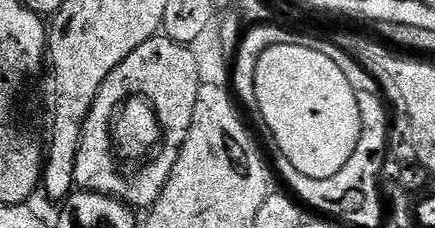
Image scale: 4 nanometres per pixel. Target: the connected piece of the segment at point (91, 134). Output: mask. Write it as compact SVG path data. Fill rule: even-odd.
M165 36L149 38L140 44L140 48L136 48L136 52L132 52L132 56L128 56L128 60L120 63L108 75L108 80L100 84L100 92L96 92L92 112L88 112L88 120L84 120L80 148L76 152L75 187L93 194L120 198L135 212L149 211L156 200L160 200L160 192L164 192L164 184L168 184L168 176L172 176L172 168L176 168L184 140L188 140L192 112L196 112L196 96L202 86L196 57L189 45L173 42ZM132 98L142 98L154 110L159 120L161 143L153 157L143 161L135 174L126 175L118 171L120 162L116 157L112 127L116 115Z

